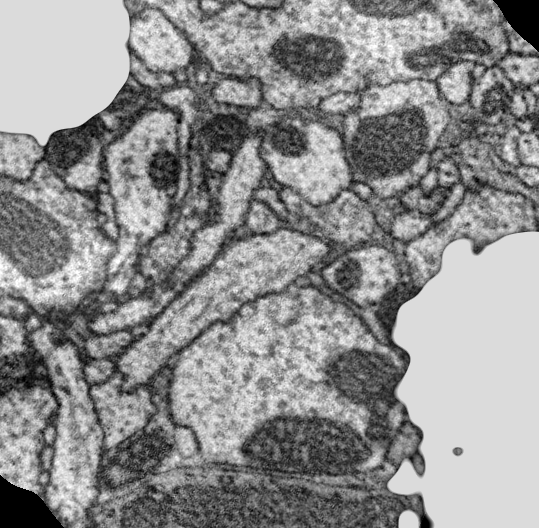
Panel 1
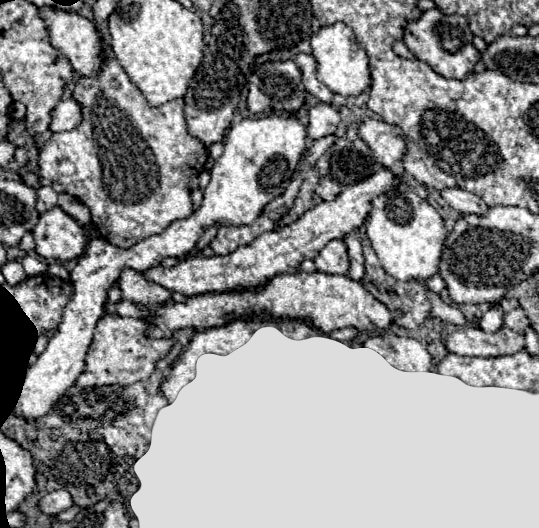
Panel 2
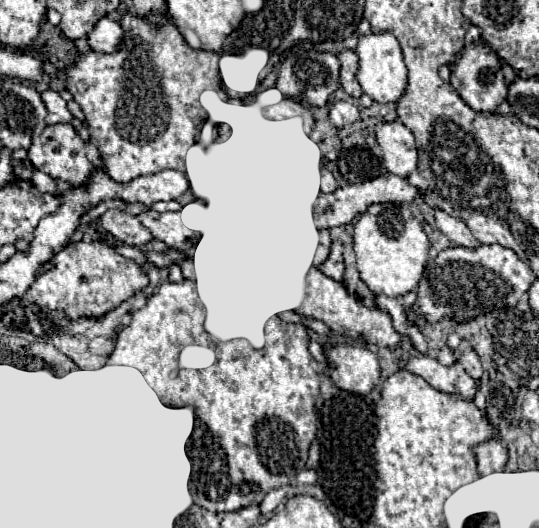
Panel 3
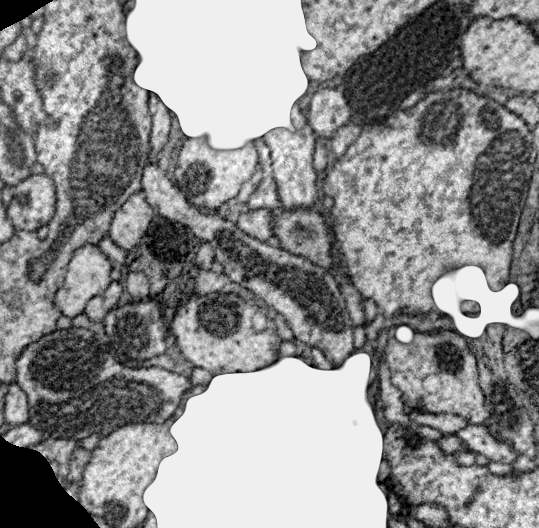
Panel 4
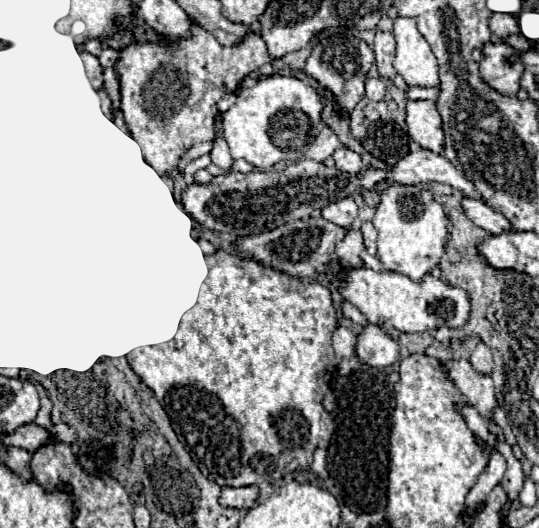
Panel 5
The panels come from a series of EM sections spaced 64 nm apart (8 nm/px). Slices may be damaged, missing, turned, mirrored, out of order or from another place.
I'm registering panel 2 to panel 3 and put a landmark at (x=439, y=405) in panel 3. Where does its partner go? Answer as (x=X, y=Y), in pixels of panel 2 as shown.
(x=498, y=375)

